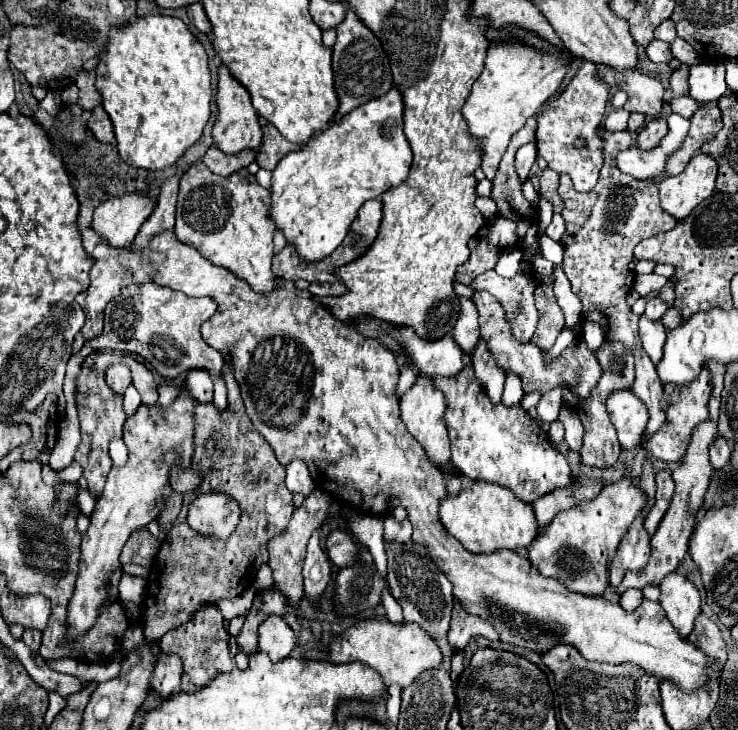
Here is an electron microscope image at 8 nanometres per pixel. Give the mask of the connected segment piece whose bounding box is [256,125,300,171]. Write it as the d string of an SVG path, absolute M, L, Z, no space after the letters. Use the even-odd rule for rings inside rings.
M266 125L264 127L264 137L262 137L262 147L258 151L258 157L256 157L256 163L264 169L274 169L278 165L278 161L288 155L290 151L298 151L300 147L286 141L282 137L282 133L274 127L274 125Z

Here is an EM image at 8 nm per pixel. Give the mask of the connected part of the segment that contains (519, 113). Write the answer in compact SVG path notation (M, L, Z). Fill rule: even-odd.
M516 39L492 43L484 61L484 71L476 79L462 109L464 119L468 119L470 133L486 135L482 157L482 171L486 173L486 179L494 179L512 135L526 123L528 117L536 117L540 107L556 95L566 73L570 71L570 61L572 59L566 55L556 55L550 51L546 53Z

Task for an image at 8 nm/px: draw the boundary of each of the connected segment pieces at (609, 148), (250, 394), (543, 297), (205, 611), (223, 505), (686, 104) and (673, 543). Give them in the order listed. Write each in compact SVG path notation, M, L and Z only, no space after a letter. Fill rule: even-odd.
M600 127L600 133L604 137L604 167L600 171L598 185L588 193L578 193L574 191L570 179L566 175L560 175L558 193L564 201L562 217L566 221L566 233L560 241L564 247L564 273L572 283L572 291L582 301L582 319L596 321L604 329L608 341L620 341L628 351L632 351L636 361L636 379L632 391L648 407L650 421L644 435L652 435L662 427L666 419L666 399L662 381L656 373L656 365L650 361L640 343L640 315L632 313L630 305L626 303L626 295L634 283L634 273L630 269L634 247L646 237L674 229L678 225L678 219L662 209L656 183L638 181L616 167L616 155L622 149L632 147L630 133L608 133L604 127Z
M80 171L74 179L74 191L80 201L78 225L84 239L84 249L88 255L94 257L94 267L90 269L90 287L76 295L76 303L80 303L86 313L86 323L80 331L86 341L102 335L106 305L112 299L120 297L122 289L132 283L154 281L158 285L184 291L190 297L214 297L220 305L222 317L208 319L202 325L202 337L210 347L218 349L226 357L236 381L240 383L246 413L250 415L256 431L270 443L278 461L282 465L288 465L294 459L304 461L310 467L320 489L324 489L336 501L348 507L360 507L360 511L364 513L370 511L370 515L382 517L394 511L394 507L402 505L408 513L410 523L414 525L412 541L422 543L422 547L428 549L432 561L452 581L454 597L460 599L462 607L468 613L480 615L484 621L492 623L504 643L528 647L532 651L548 651L556 643L566 643L576 647L580 655L590 661L614 665L626 661L636 663L648 675L654 675L660 681L670 679L682 691L694 691L696 687L700 689L710 681L714 673L722 671L714 659L710 659L704 651L700 651L696 645L688 643L688 639L682 639L676 633L672 623L666 619L666 613L660 603L644 599L642 605L630 613L624 611L620 603L612 603L604 597L590 597L568 591L558 579L544 577L526 557L520 557L516 551L502 549L490 553L490 557L478 557L466 551L462 543L458 543L458 539L448 535L438 515L440 503L448 497L446 483L440 467L436 467L426 457L424 447L408 433L400 419L400 399L396 395L400 365L396 353L390 351L386 345L378 343L376 339L366 339L358 335L354 327L338 321L330 311L326 313L326 309L310 297L298 297L294 291L282 287L276 287L270 293L256 293L246 281L238 279L228 269L210 263L198 251L190 249L190 245L180 243L170 231L156 235L150 241L150 247L142 253L132 253L130 249L110 249L110 245L102 243L102 237L94 235L90 227L92 211L102 203L104 197L104 191L98 185L98 175Z
M540 283L534 291L534 297L536 297L536 309L540 319L538 319L538 327L532 341L544 351L548 351L558 339L560 331L564 329L564 313L556 303L552 285Z
M206 605L188 623L168 631L160 639L160 649L162 649L162 653L174 653L182 659L182 663L184 663L182 691L192 693L192 691L200 691L202 687L206 687L222 671L232 671L236 667L236 661L230 657L228 641L230 641L230 635L224 627L224 617L220 615L220 611L216 607Z
M204 493L194 499L188 511L188 523L196 533L216 539L228 539L240 519L240 507L226 493Z
M682 97L682 99L672 99L672 101L670 101L670 107L672 107L674 113L686 115L686 117L690 119L690 115L694 115L694 113L702 107L702 103L698 103L698 101L692 99L692 97Z
M708 419L706 423L700 423L694 429L686 457L682 459L682 465L678 469L674 469L674 473L672 473L672 477L676 481L676 493L672 497L672 503L670 503L660 527L656 529L656 533L650 539L650 547L652 547L650 561L642 571L628 573L618 587L618 593L624 593L628 587L644 589L646 585L660 585L662 579L666 575L674 573L680 567L680 563L684 561L684 555L688 551L688 539L690 539L692 529L698 519L698 511L704 507L704 495L708 491L708 483L710 483L710 475L712 475L708 449L710 449L710 443L714 441L716 435L718 435L718 431L716 431L716 423L712 419Z

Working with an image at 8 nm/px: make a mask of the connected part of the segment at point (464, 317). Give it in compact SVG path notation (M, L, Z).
M460 297L460 317L454 325L454 339L460 345L460 349L466 355L474 353L474 347L480 341L480 331L478 331L478 311L476 305L470 299Z

